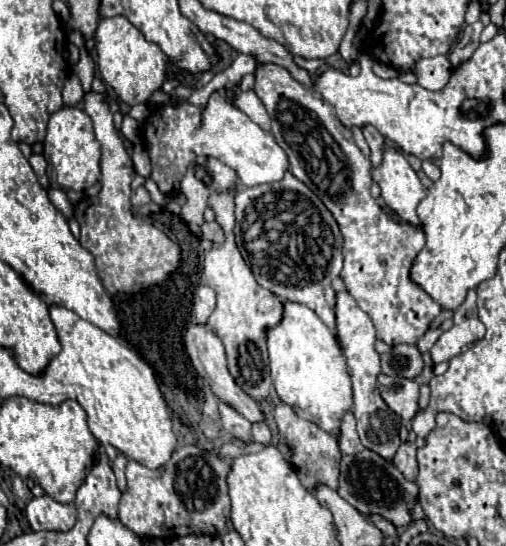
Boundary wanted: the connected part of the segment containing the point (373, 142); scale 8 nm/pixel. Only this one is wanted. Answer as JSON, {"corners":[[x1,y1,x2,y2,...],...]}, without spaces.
{"corners":[[365,126,363,128,363,134,365,134,365,140,367,140,369,148,371,148,371,164,377,168,377,164,381,164,381,160,383,160,385,138,373,126]]}

